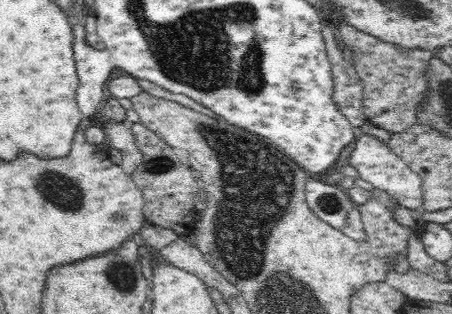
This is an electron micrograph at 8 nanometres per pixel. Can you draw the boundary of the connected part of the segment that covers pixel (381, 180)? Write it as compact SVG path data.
M363 133L356 140L346 164L355 168L361 179L371 183L374 188L387 192L391 198L397 200L397 203L409 209L419 210L423 205L422 179L378 137Z

